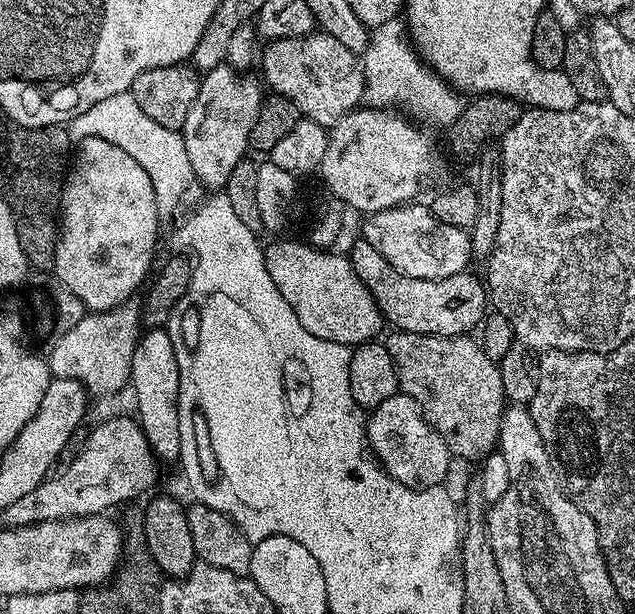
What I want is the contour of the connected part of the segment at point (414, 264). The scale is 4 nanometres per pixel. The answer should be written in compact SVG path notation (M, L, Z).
M414 201L409 205L386 207L383 211L376 211L365 216L362 223L361 238L376 249L402 275L416 277L417 279L443 279L453 275L461 275L467 270L466 265L472 260L470 249L470 232L465 227L448 225L434 216L429 206L421 207L421 202Z

